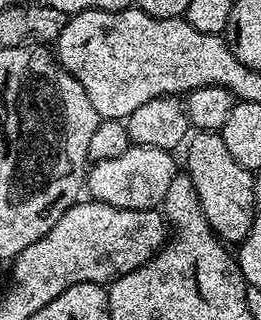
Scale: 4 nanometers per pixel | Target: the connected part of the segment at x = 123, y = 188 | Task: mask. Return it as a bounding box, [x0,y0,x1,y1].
[85,146,177,210]

